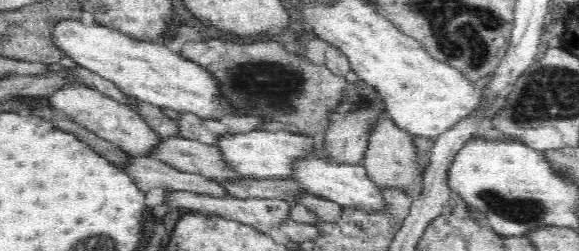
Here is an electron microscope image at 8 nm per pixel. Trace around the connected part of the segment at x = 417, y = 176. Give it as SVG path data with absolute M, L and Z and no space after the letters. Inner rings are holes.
M384 114L375 121L367 143L367 152L364 154L362 164L369 177L372 177L372 180L378 186L400 189L400 191L405 191L409 187L411 193L419 194L423 191L424 181L422 167L420 166L420 153L424 150L424 147L414 144L411 132L397 127L397 124Z

